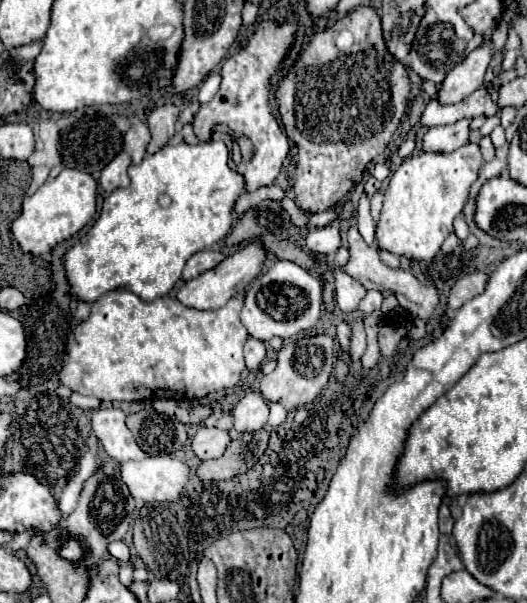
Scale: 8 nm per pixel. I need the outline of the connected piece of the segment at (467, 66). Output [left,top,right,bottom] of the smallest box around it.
[437,21,509,105]

